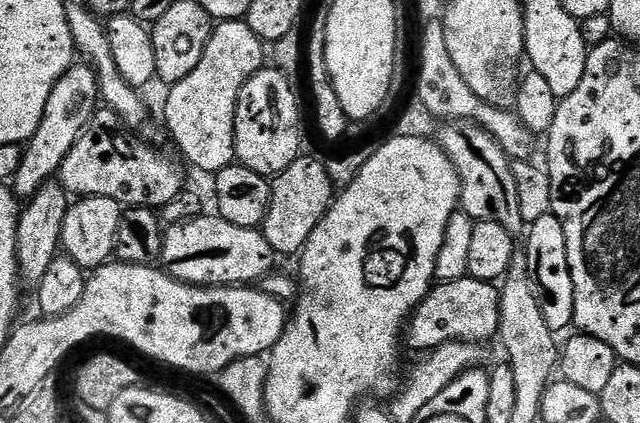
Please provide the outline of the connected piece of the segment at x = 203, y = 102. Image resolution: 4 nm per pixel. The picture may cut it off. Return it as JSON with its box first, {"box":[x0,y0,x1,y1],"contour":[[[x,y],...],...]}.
{"box":[163,19,266,173],"contour":[[[227,19],[214,26],[211,37],[207,41],[207,49],[203,49],[203,58],[199,61],[199,65],[195,65],[195,70],[187,73],[183,81],[172,84],[167,109],[163,116],[163,122],[169,126],[178,149],[185,154],[185,159],[191,166],[210,173],[234,166],[235,109],[239,101],[239,93],[243,85],[247,85],[249,78],[266,66],[266,63],[266,44],[262,43],[261,38],[250,29],[248,23],[239,19]]]}

